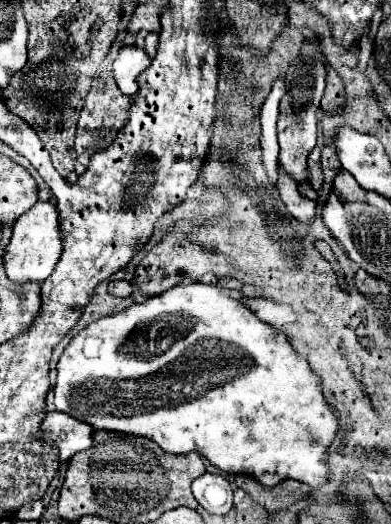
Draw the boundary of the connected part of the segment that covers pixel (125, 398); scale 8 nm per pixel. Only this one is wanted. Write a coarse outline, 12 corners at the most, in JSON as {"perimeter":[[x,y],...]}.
{"perimeter":[[223,282],[87,324],[55,408],[317,488],[337,414]]}

